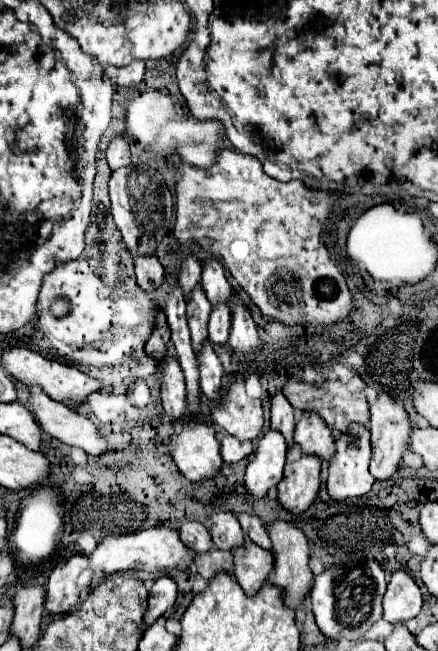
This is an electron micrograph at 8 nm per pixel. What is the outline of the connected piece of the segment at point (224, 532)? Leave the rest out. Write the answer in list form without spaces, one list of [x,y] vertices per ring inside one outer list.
[[[216,511],[210,515],[210,527],[208,527],[212,541],[218,549],[230,551],[232,547],[238,547],[244,543],[244,533],[238,523],[238,519],[230,511]]]

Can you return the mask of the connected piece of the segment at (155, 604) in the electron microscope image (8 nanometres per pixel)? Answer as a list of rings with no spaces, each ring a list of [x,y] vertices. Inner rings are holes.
[[[168,575],[158,577],[150,589],[150,595],[148,595],[148,609],[144,615],[146,625],[152,625],[152,621],[170,613],[174,607],[176,595],[178,595],[178,587],[176,587],[174,579]]]

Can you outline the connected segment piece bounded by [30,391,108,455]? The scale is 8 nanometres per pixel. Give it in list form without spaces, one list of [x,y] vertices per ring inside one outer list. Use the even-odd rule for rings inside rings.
[[[44,391],[30,393],[30,411],[34,413],[36,421],[40,421],[40,429],[50,437],[80,447],[90,455],[108,451],[108,443],[100,437],[96,425],[88,417],[50,399],[44,395]]]

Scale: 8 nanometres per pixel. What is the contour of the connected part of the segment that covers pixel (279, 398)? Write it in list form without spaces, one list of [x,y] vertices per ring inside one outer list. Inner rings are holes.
[[[276,393],[272,397],[272,417],[270,417],[270,427],[280,429],[280,433],[288,439],[288,445],[294,443],[294,407],[284,399],[284,393]]]

